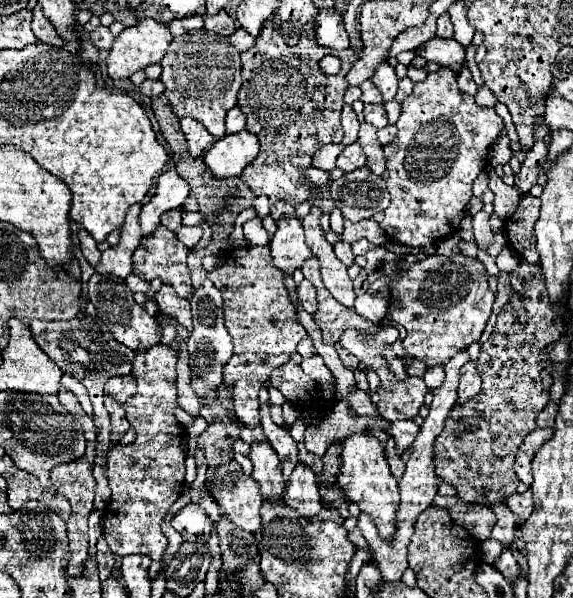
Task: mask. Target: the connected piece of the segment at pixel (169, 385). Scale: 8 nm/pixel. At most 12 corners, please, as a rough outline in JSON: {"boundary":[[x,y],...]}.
{"boundary":[[135,350],[109,448],[103,538],[163,560],[161,520],[185,488],[177,352]]}

